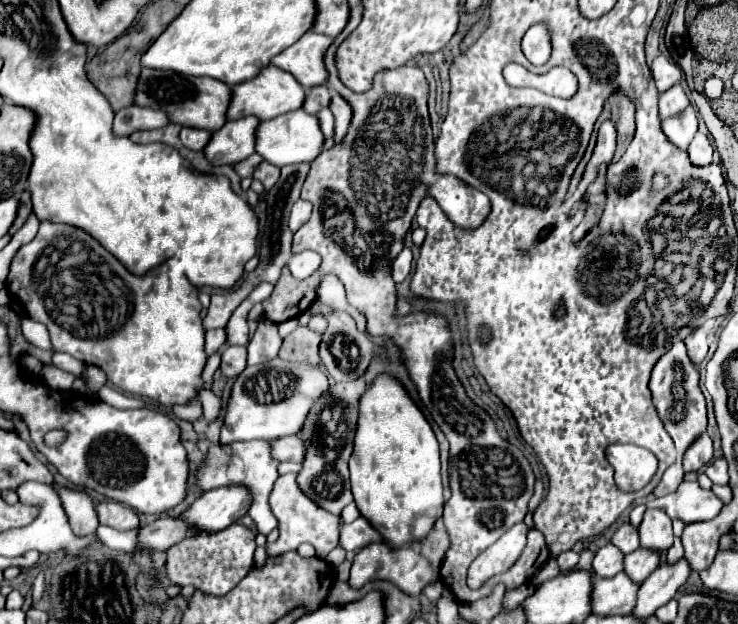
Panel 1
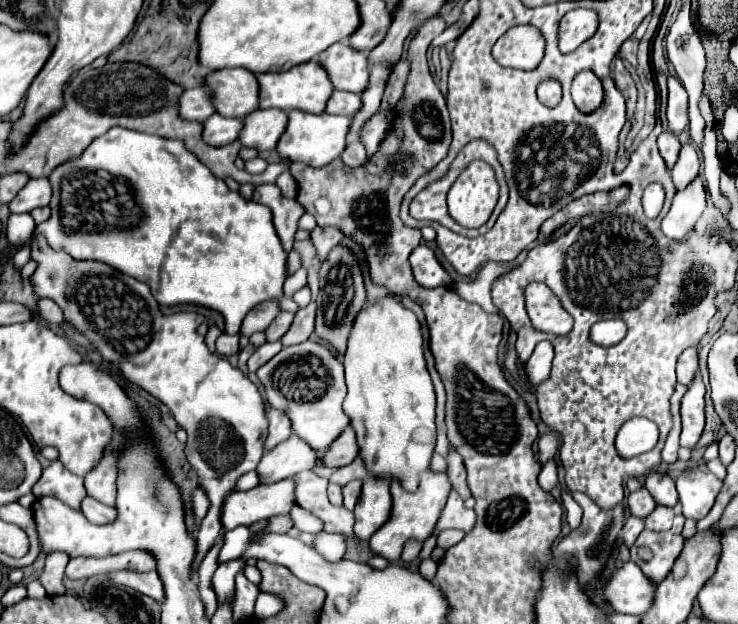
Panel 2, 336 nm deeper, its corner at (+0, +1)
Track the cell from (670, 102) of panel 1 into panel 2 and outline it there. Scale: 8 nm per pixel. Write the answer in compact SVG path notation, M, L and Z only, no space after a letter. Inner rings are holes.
M666 131L666 133L660 133L658 137L658 149L660 149L660 155L664 157L668 169L676 163L676 157L678 157L678 151L680 151L680 141L674 133Z

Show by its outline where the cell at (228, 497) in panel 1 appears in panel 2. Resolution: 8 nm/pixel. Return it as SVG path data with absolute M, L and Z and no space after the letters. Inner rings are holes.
M292 435L288 441L264 453L264 457L256 467L256 473L258 473L260 485L266 485L266 483L292 477L304 469L312 469L316 461L318 457L314 449L310 449L302 439Z

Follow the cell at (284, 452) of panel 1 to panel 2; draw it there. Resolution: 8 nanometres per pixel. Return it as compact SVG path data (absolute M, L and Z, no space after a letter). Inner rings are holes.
M346 427L338 439L334 439L334 445L326 449L326 453L320 457L324 467L344 467L348 465L354 457L358 455L358 445L356 445L356 435L352 427Z

